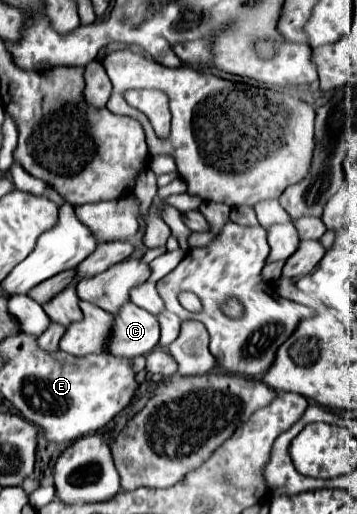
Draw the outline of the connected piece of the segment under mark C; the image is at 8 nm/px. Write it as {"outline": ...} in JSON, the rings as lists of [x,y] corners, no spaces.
{"outline":[[[127,302],[115,316],[109,352],[113,356],[145,356],[159,344],[159,320],[145,308]]]}

